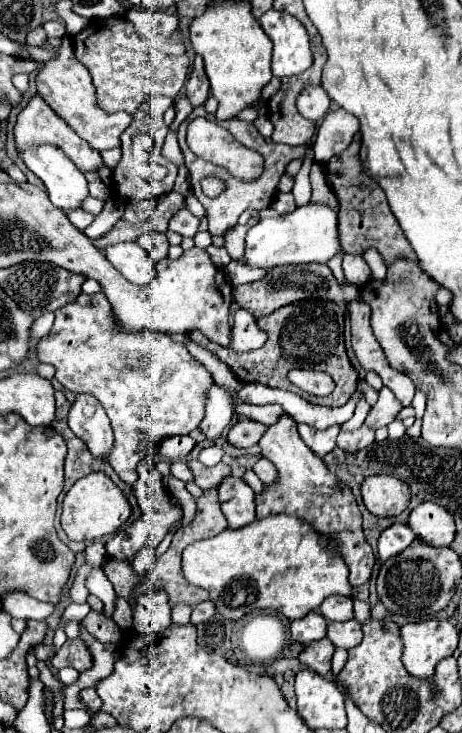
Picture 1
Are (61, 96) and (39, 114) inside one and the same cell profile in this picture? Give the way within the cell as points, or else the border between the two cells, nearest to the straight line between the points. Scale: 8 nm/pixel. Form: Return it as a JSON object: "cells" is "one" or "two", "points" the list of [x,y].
{"cells":"two","points":[[38,95],[45,100],[57,116],[63,118],[83,140],[86,140],[91,148],[101,153]]}

